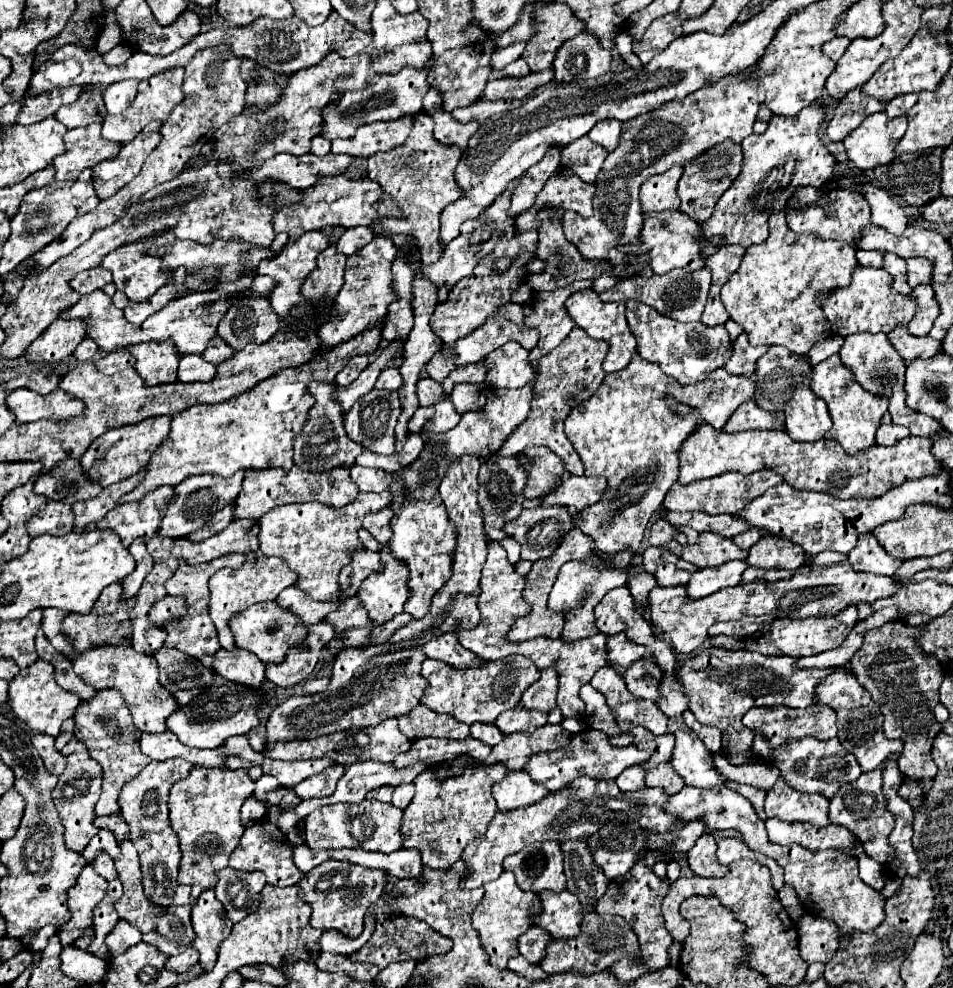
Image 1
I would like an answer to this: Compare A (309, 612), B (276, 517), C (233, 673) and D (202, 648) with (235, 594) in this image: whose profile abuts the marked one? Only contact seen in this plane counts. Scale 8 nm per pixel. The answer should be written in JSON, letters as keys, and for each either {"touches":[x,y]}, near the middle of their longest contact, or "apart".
{"A":{"touches":[283,590]},"B":{"touches":[284,562]},"C":{"touches":[227,648]},"D":{"touches":[210,596]}}

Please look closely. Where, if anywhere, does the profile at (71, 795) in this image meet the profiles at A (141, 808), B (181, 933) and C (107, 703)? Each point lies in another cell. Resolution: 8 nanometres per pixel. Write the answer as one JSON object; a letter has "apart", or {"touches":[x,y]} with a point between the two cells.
{"A":"apart","B":{"touches":[95,824]},"C":{"touches":[98,764]}}

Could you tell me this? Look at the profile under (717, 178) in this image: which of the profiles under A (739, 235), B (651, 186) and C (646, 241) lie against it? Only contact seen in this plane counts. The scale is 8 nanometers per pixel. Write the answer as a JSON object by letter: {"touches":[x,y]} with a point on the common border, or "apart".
{"A":{"touches":[729,186]},"B":{"touches":[676,189]},"C":{"touches":[689,216]}}

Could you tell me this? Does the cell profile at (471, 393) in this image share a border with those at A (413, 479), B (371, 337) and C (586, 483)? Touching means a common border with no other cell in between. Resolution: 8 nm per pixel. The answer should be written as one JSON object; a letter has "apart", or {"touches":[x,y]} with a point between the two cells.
{"A":{"touches":[481,406]},"B":"apart","C":"apart"}

